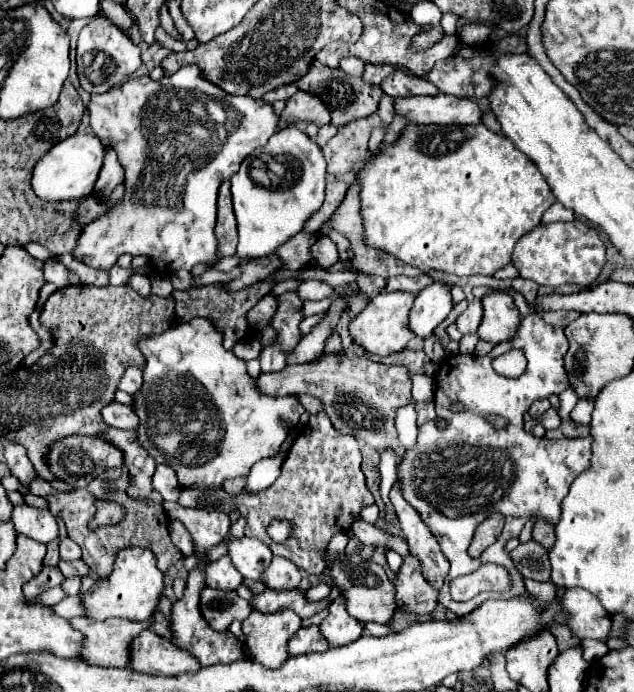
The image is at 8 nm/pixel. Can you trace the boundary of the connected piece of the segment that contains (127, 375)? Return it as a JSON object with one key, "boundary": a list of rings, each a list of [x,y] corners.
{"boundary":[[[128,367],[128,369],[124,371],[120,383],[118,383],[118,389],[134,395],[134,393],[140,389],[140,385],[142,385],[142,371],[136,369],[136,367]]]}

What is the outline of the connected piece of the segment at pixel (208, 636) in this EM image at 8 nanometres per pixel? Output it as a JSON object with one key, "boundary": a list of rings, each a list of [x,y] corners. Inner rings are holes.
{"boundary":[[[202,563],[198,569],[194,569],[188,575],[188,585],[184,591],[184,597],[180,601],[176,601],[172,605],[172,643],[176,643],[176,647],[192,653],[202,667],[210,667],[216,663],[232,663],[236,659],[244,659],[248,657],[244,651],[244,643],[234,637],[230,631],[212,631],[212,627],[208,627],[208,623],[200,617],[200,609],[198,609],[198,601],[200,601],[200,591],[204,587],[204,565]]]}

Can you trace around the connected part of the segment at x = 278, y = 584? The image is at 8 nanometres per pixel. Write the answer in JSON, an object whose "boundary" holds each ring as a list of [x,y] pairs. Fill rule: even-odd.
{"boundary":[[[274,557],[268,569],[264,569],[264,575],[260,577],[266,589],[296,589],[300,583],[300,571],[294,563],[290,563],[284,557]]]}

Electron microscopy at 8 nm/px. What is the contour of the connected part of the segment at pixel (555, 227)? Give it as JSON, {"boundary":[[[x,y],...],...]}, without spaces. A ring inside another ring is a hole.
{"boundary":[[[574,219],[570,223],[548,223],[538,225],[534,231],[528,231],[514,247],[512,265],[518,269],[520,277],[532,279],[538,285],[558,287],[564,283],[578,283],[578,285],[592,285],[602,267],[604,267],[604,253],[606,245],[594,227],[588,223]]]}

